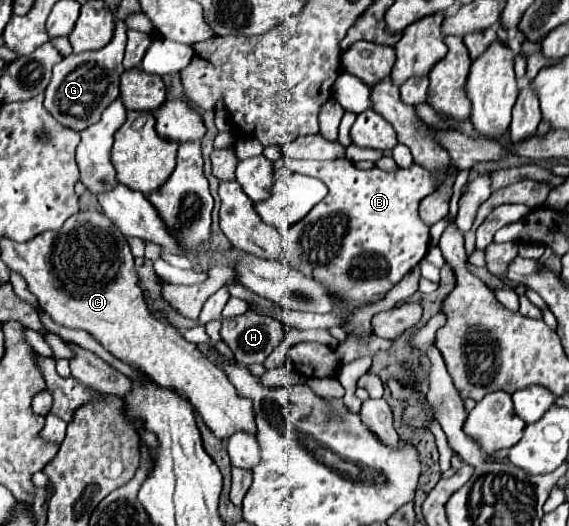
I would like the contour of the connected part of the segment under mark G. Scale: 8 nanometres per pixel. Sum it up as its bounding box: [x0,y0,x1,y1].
[45,22,127,132]

